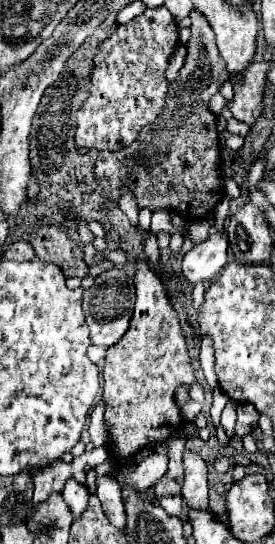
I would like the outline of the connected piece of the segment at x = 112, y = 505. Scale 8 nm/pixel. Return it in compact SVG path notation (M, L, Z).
M96 476L96 496L100 498L102 510L108 516L108 520L114 526L124 528L126 512L120 500L120 484L112 476Z

